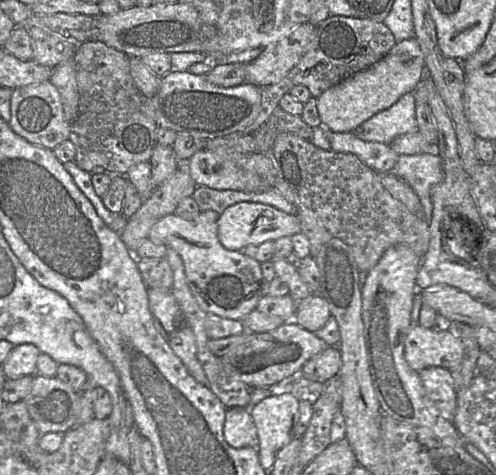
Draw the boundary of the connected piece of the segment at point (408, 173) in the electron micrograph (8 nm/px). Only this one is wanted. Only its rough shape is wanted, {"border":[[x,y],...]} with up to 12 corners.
{"border":[[402,155],[390,172],[412,187],[430,225],[430,191],[444,176],[440,156]]}

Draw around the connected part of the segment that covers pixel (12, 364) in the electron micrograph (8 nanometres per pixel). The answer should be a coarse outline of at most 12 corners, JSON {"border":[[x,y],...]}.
{"border":[[30,343],[13,347],[1,364],[6,378],[33,376],[41,351]]}

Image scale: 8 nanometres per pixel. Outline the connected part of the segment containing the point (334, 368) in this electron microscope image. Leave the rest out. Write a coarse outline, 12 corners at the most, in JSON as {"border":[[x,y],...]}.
{"border":[[329,346],[305,362],[301,374],[326,383],[338,375],[341,353]]}

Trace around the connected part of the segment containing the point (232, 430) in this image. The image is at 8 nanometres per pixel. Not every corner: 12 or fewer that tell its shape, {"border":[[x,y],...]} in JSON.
{"border":[[246,407],[227,409],[224,437],[234,448],[258,447]]}

